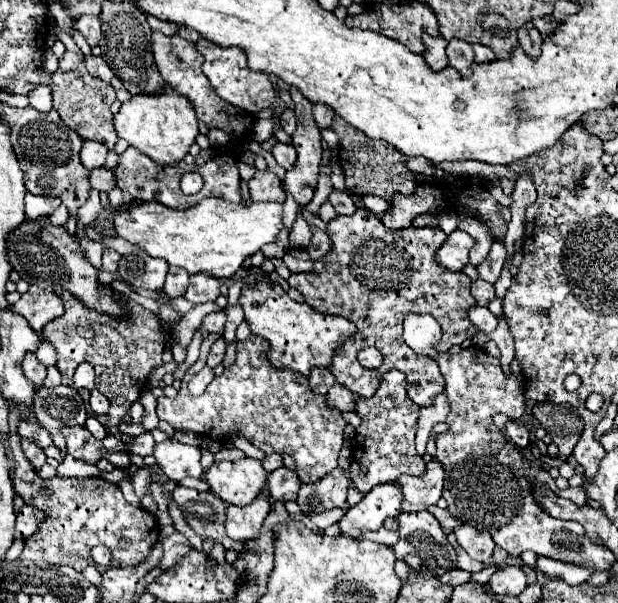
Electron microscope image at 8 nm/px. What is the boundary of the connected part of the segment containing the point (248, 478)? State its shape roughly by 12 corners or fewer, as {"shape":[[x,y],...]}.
{"shape":[[261,461],[213,463],[203,479],[223,501],[249,505],[263,491]]}

